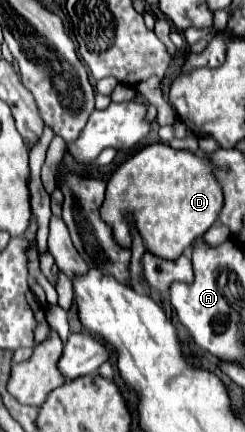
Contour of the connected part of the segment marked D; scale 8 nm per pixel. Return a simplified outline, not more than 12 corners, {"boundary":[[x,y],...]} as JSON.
{"boundary":[[154,143],[108,179],[102,219],[178,259],[218,219],[206,153]]}

